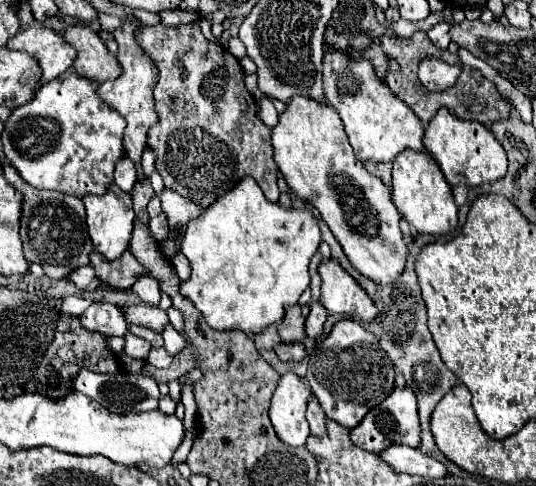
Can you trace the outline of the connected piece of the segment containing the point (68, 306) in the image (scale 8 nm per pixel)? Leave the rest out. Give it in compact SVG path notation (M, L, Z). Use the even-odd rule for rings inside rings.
M64 296L62 298L62 312L66 314L72 314L72 316L80 316L88 306L90 306L92 300L86 300L82 296Z

